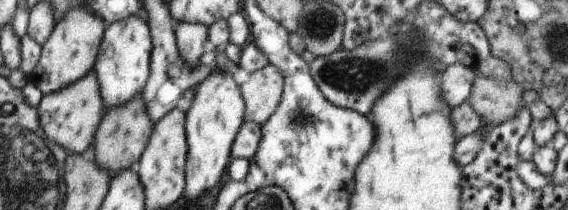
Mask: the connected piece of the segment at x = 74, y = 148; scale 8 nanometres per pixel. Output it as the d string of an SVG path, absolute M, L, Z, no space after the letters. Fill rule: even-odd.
M88 72L82 80L62 88L54 94L42 96L40 104L36 106L36 112L38 112L38 122L48 140L62 146L66 150L66 154L84 154L88 148L92 148L96 130L104 116L104 104L100 98L100 88L98 88L96 76L92 72Z

